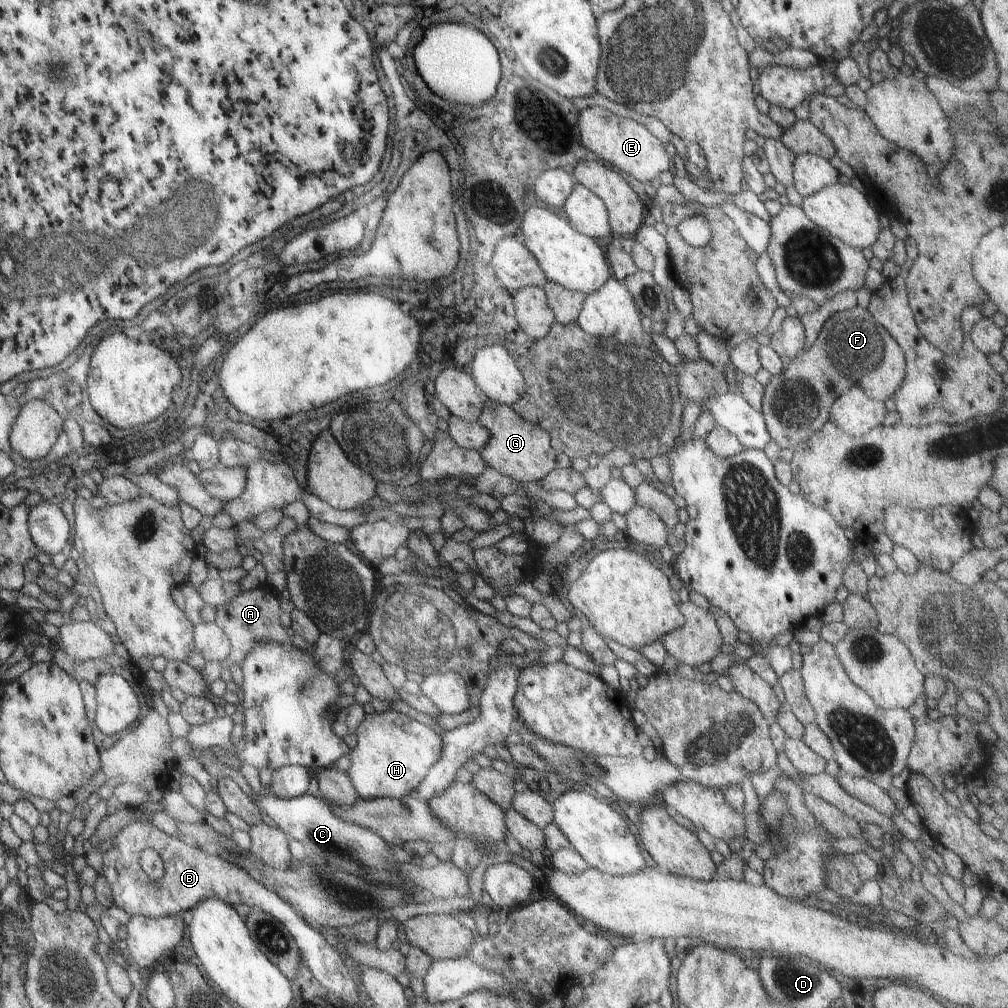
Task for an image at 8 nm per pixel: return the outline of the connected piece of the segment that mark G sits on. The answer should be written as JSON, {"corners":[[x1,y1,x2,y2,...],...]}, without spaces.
{"corners":[[485,398,475,421,489,431,485,446,478,450,487,467,511,477,513,481,540,481,555,468,557,452,551,446,548,432,521,418,510,406]]}

